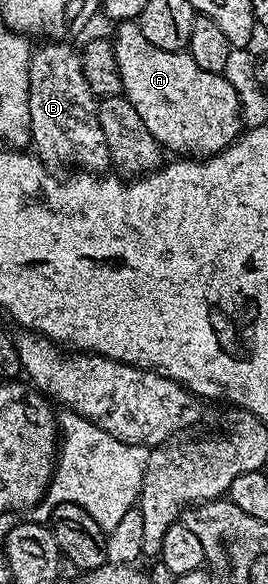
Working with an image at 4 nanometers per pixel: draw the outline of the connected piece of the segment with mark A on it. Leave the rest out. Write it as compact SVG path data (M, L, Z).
M139 21L119 23L112 42L122 76L122 94L150 128L165 151L177 150L180 156L207 156L222 152L242 133L240 96L223 74L206 72L183 50L154 48L142 36Z

